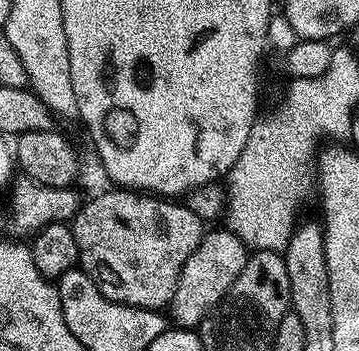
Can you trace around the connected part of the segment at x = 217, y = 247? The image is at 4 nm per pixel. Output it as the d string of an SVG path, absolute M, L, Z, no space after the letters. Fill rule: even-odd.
M229 229L223 231L208 230L197 249L185 261L181 269L181 277L177 281L177 289L169 304L169 315L176 319L178 326L183 329L195 329L214 311L215 306L227 296L233 281L248 267L247 256L249 248L242 243ZM171 311L171 313L170 313Z

